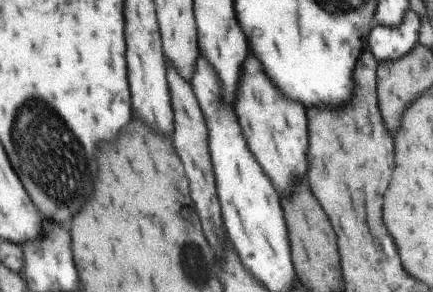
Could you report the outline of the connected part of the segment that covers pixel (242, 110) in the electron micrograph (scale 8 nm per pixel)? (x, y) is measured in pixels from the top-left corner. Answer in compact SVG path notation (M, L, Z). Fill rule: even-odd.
M250 53L246 57L242 83L238 87L238 115L242 117L242 127L246 129L246 137L250 137L250 149L258 153L258 161L262 161L262 169L270 173L270 181L278 185L278 193L288 195L294 179L300 179L306 171L306 119L304 109L298 101L286 99L264 75L258 59Z

